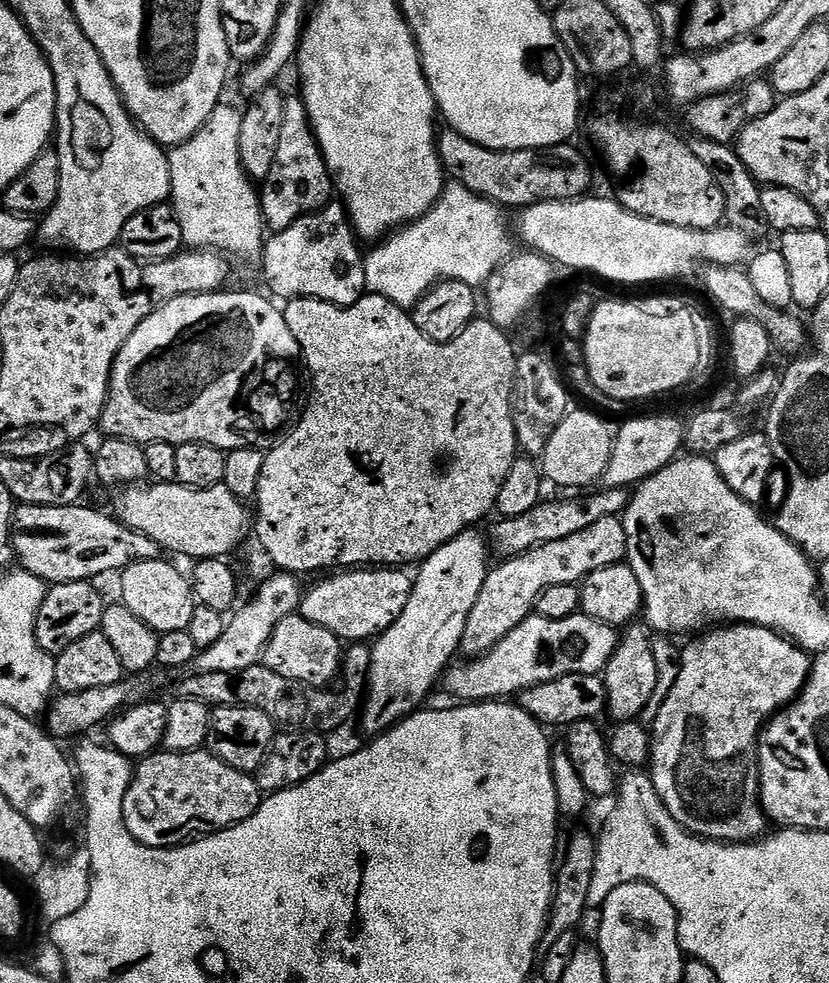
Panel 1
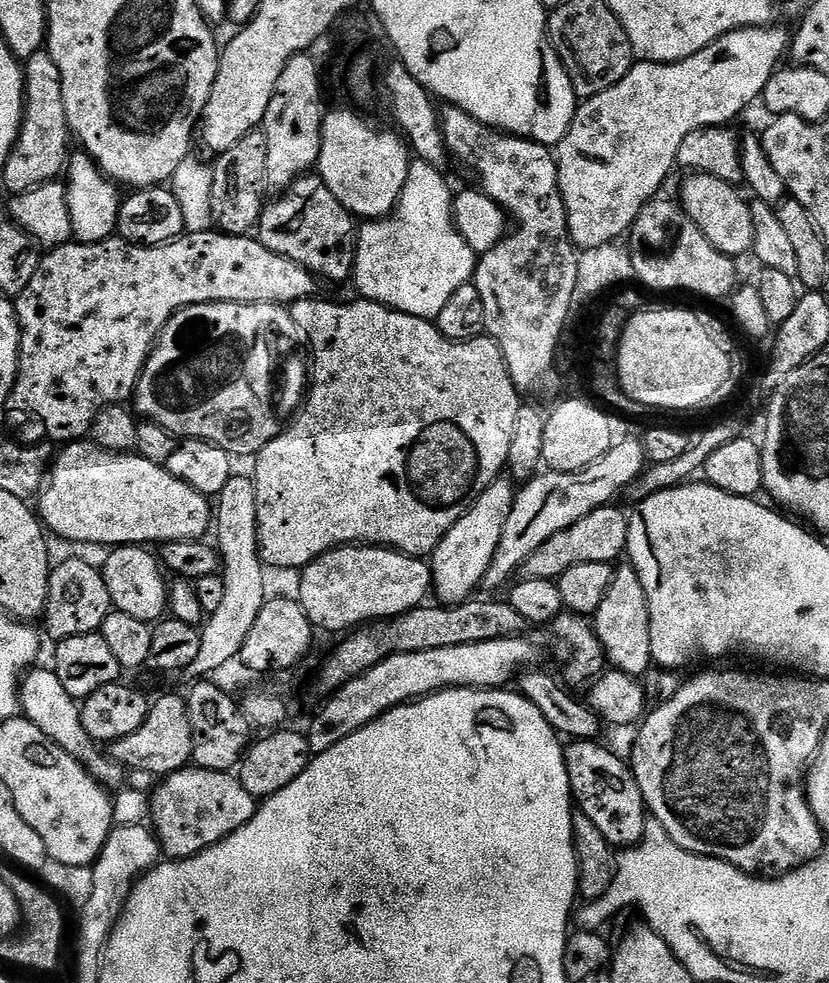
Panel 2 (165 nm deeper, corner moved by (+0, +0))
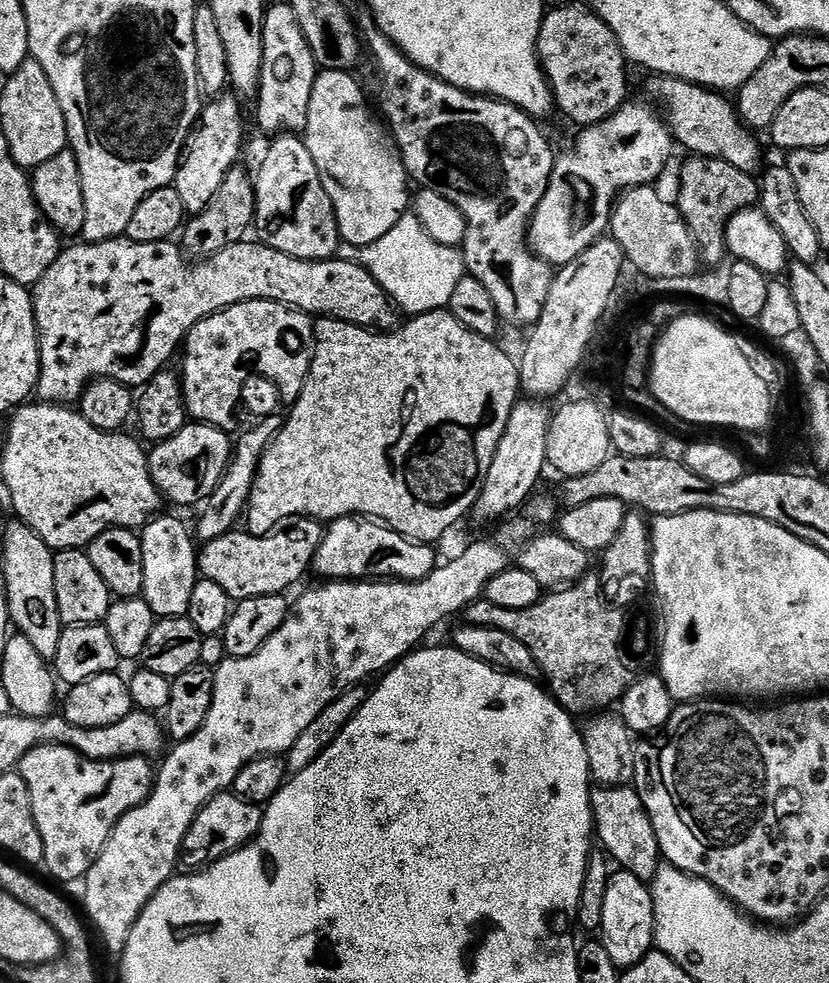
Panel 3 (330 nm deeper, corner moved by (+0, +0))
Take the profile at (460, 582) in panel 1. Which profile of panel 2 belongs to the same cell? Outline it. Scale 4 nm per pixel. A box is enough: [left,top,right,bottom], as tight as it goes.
[430,479,517,606]

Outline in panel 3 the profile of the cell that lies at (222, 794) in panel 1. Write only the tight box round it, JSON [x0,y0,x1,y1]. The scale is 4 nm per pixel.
[179,792,264,874]

